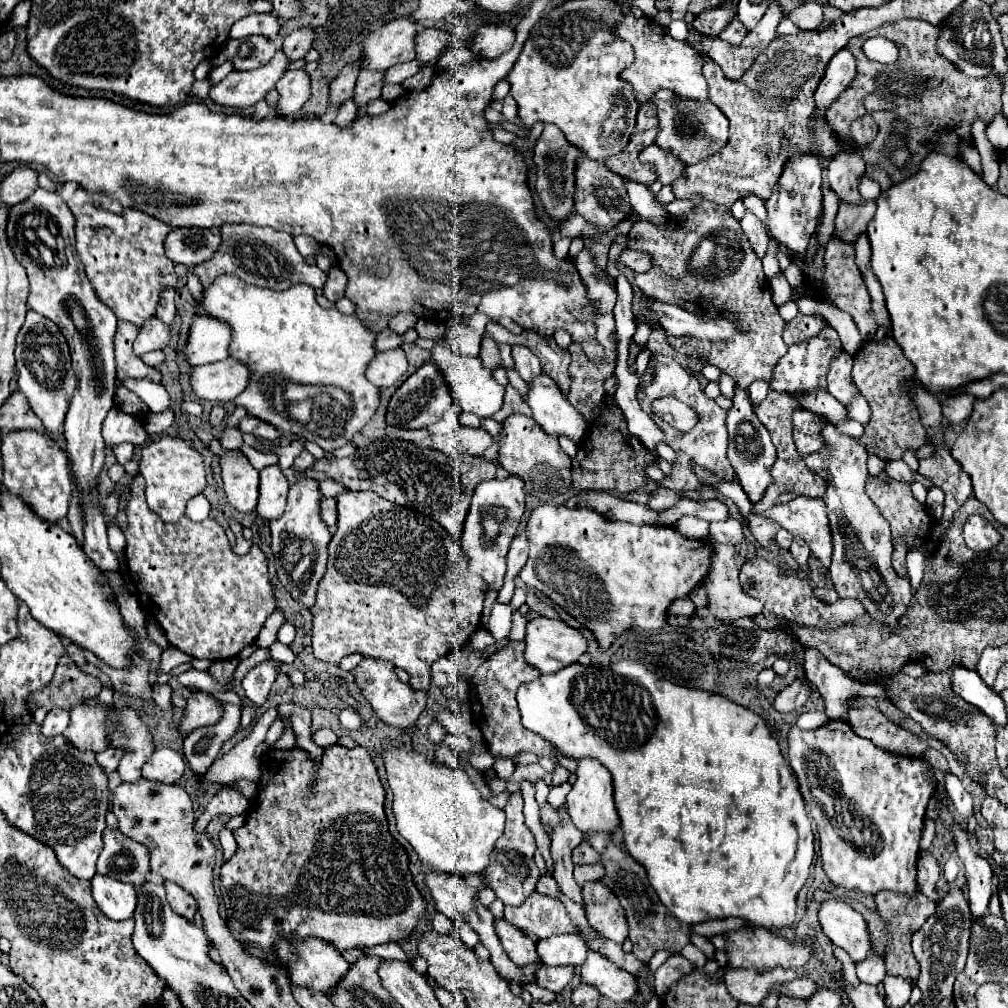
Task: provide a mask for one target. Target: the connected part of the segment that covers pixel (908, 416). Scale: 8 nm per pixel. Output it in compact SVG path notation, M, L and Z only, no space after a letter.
M885 336L883 340L869 340L861 346L861 350L855 354L853 380L873 412L863 434L863 444L871 454L899 460L907 448L921 448L925 444L925 428L911 396L915 368L903 360L903 352L891 336Z

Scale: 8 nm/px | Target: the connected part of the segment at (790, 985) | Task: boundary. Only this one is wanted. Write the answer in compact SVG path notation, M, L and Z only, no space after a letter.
M805 978L805 980L791 980L791 982L787 982L781 988L781 994L795 996L795 998L811 998L817 990L819 990L819 986L813 980Z

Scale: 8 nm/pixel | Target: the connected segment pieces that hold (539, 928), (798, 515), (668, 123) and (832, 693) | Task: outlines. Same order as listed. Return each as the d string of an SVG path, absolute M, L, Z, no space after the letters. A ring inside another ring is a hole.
M534 892L521 906L505 906L505 920L523 932L533 932L537 938L549 938L565 932L579 932L557 898L547 898ZM551 924L551 926L545 926Z
M795 498L787 504L777 504L775 508L763 512L763 516L775 520L781 528L791 532L797 538L803 538L809 546L813 556L825 566L831 566L831 532L829 532L829 518L825 514L825 504L821 498Z
M675 98L669 102L655 102L657 104L657 114L659 114L659 136L657 136L657 144L661 148L667 148L671 152L675 152L677 156L683 156L683 162L697 164L699 160L719 152L725 144L727 144L727 130L729 130L729 120L723 116L723 112L719 112L719 108L715 108L715 104L707 102L707 104L695 104L695 100L683 100L683 98ZM677 122L695 130L695 140L677 140Z
M815 648L805 650L803 668L805 678L825 698L825 712L829 720L847 720L847 700L851 696L871 696L869 684L851 680Z

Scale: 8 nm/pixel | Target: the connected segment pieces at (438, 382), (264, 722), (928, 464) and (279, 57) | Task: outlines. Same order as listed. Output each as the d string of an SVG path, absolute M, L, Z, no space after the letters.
M427 360L415 374L411 374L393 394L389 408L387 408L387 424L391 426L403 426L403 428L427 428L435 424L443 414L455 404L451 384L443 376L441 368L433 362Z
M265 710L261 718L255 722L253 732L241 740L233 750L217 758L207 774L201 778L201 790L207 790L211 784L231 784L237 780L249 780L249 782L259 782L261 778L261 762L255 758L255 748L259 742L265 740L265 734L271 726L271 722L277 718L277 710Z
M941 432L935 436L935 444L937 444L937 454L919 461L919 474L931 478L933 484L945 492L945 512L939 520L939 526L933 532L933 538L941 540L943 532L953 522L955 510L959 510L959 506L973 494L973 486L971 478L967 478L961 464L955 462L951 452L947 450Z
M278 50L269 64L255 70L233 70L219 84L215 84L209 92L209 98L221 106L245 108L251 106L275 88L277 80L287 72L291 60L283 50Z

